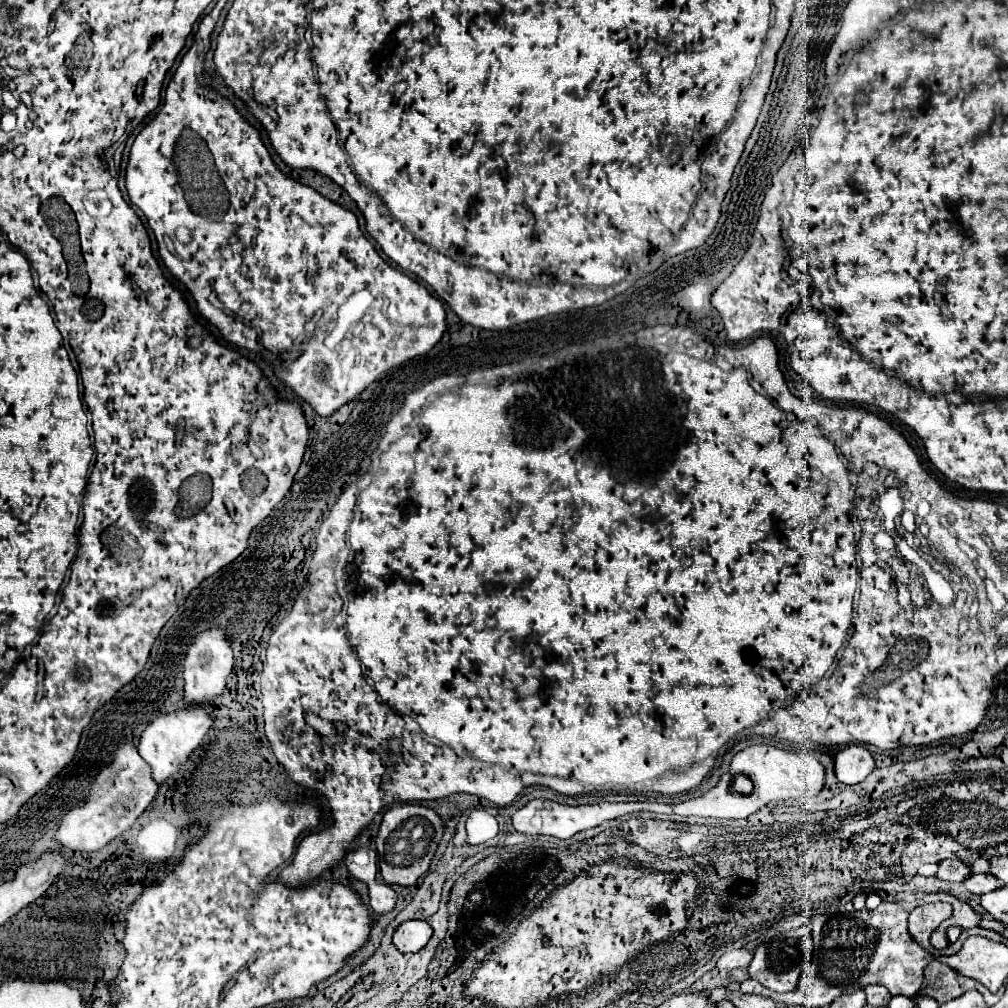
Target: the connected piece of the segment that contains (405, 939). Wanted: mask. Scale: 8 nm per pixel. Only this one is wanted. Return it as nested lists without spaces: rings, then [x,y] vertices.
[[[408,920],[408,922],[402,922],[398,926],[392,942],[402,954],[414,954],[414,952],[420,952],[426,946],[430,936],[432,936],[432,928],[430,928],[428,922]]]

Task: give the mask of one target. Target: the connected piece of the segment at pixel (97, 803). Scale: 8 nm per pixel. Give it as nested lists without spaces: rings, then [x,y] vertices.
[[[122,744],[114,754],[112,764],[102,768],[96,776],[86,800],[62,818],[60,828],[54,834],[56,850],[96,852],[128,830],[144,814],[158,792],[150,772],[150,766],[140,758],[138,750],[132,744]]]

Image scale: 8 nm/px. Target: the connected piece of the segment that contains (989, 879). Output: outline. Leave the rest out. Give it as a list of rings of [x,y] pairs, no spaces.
[[[970,874],[964,880],[964,886],[972,894],[986,894],[986,892],[992,892],[992,890],[1000,888],[1000,882],[992,874]]]

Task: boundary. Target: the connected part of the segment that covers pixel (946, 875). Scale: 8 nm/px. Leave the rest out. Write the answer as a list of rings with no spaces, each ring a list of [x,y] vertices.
[[[953,857],[940,862],[936,878],[948,880],[948,882],[962,882],[968,874],[970,874],[970,868],[964,862],[960,862],[958,858]]]

